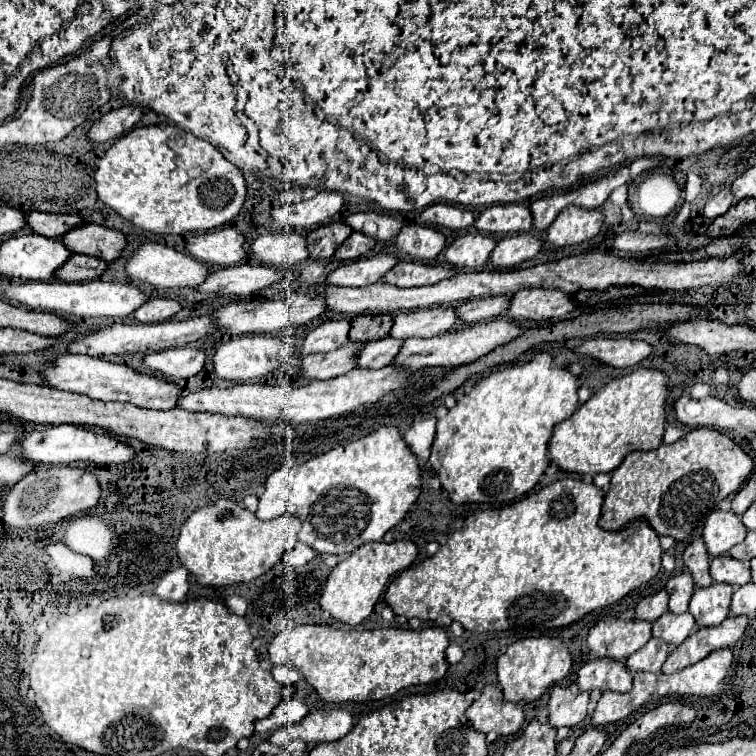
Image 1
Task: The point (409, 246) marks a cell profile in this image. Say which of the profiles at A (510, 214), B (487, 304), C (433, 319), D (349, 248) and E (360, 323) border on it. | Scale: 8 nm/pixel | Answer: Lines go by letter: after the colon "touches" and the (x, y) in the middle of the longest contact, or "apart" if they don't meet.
A: apart
B: apart
C: apart
D: apart
E: apart

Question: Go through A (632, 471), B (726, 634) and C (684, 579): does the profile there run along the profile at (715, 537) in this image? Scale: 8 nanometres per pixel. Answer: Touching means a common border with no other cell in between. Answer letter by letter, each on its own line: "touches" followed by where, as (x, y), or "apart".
A: touches (710, 513)
B: apart
C: apart

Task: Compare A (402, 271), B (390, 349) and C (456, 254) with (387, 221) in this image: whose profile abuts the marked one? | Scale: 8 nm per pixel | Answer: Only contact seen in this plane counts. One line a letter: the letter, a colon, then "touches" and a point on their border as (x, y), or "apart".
A: apart
B: apart
C: apart

